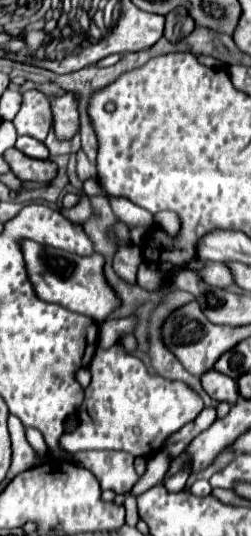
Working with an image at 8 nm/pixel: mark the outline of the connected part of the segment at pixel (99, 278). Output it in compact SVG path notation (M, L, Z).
M24 241L22 251L24 251L26 267L28 267L28 277L36 289L36 295L42 301L60 303L62 307L68 307L68 311L88 315L96 323L102 323L120 305L118 293L114 291L114 287L108 283L104 275L106 259L102 253L80 257L74 253L38 245L34 241Z

